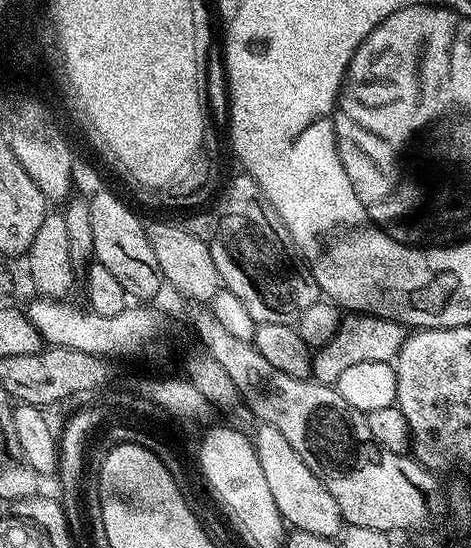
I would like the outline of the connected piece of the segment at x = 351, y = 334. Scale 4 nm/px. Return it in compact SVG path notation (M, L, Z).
M348 313L341 318L340 328L312 356L311 378L317 383L335 385L338 377L342 377L350 365L358 365L362 361L382 361L392 363L398 357L406 338L403 323L395 323L392 319L383 319L377 315Z

